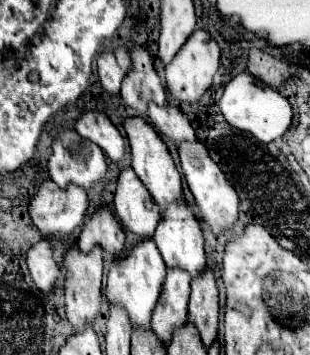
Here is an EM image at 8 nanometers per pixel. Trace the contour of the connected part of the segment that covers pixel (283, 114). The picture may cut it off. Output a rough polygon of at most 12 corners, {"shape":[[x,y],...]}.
{"shape":[[249,71],[225,85],[219,107],[235,129],[271,143],[291,103]]}

